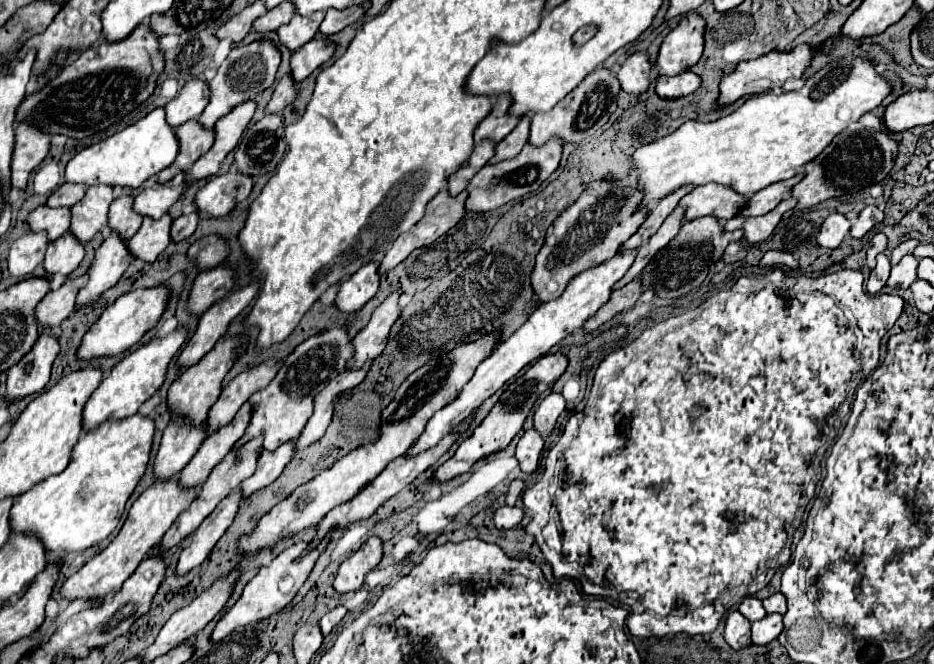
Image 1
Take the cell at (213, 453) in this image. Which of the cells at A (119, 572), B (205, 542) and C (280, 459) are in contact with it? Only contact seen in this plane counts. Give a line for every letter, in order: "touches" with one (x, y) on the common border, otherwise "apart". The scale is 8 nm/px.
A: touches (185, 488)
B: apart
C: apart

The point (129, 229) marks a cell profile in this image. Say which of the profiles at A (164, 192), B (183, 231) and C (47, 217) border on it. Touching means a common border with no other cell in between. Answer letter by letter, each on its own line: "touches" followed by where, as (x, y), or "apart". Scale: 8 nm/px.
A: touches (135, 209)
B: apart
C: apart

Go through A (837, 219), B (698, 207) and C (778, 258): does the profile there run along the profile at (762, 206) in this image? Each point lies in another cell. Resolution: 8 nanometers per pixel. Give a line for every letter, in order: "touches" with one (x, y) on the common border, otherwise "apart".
A: apart
B: touches (742, 207)
C: apart

